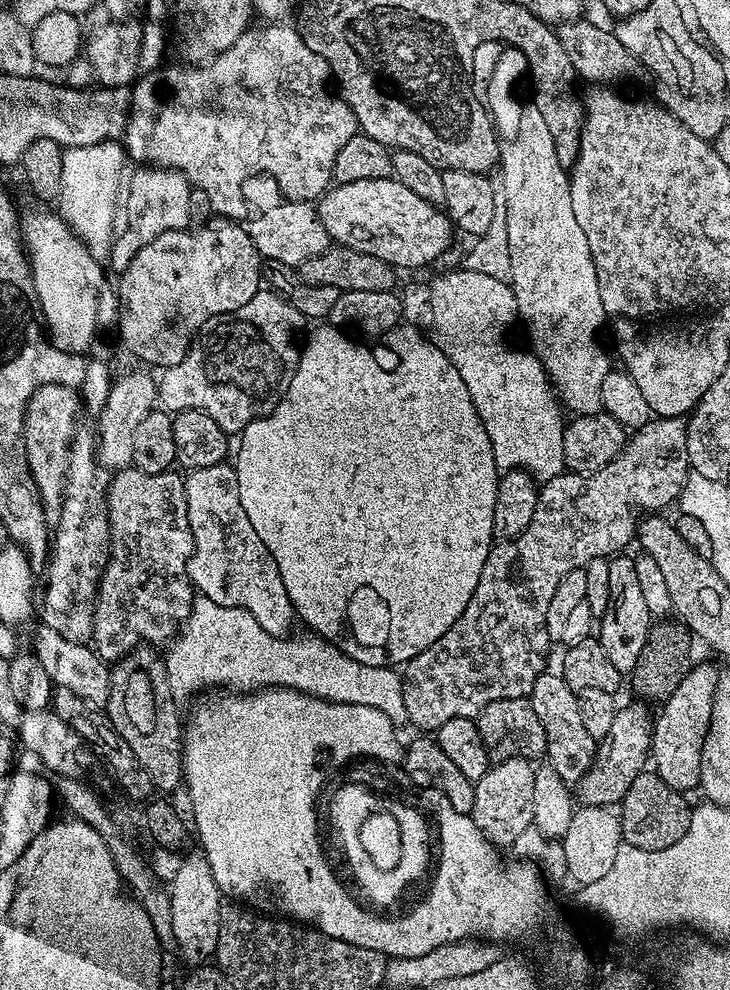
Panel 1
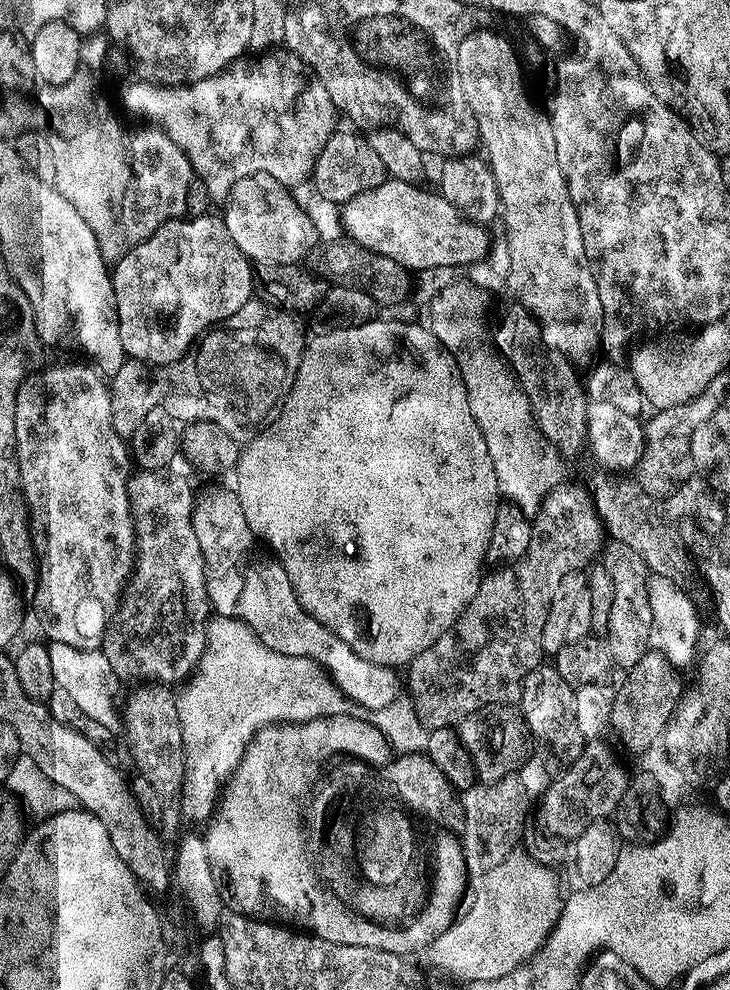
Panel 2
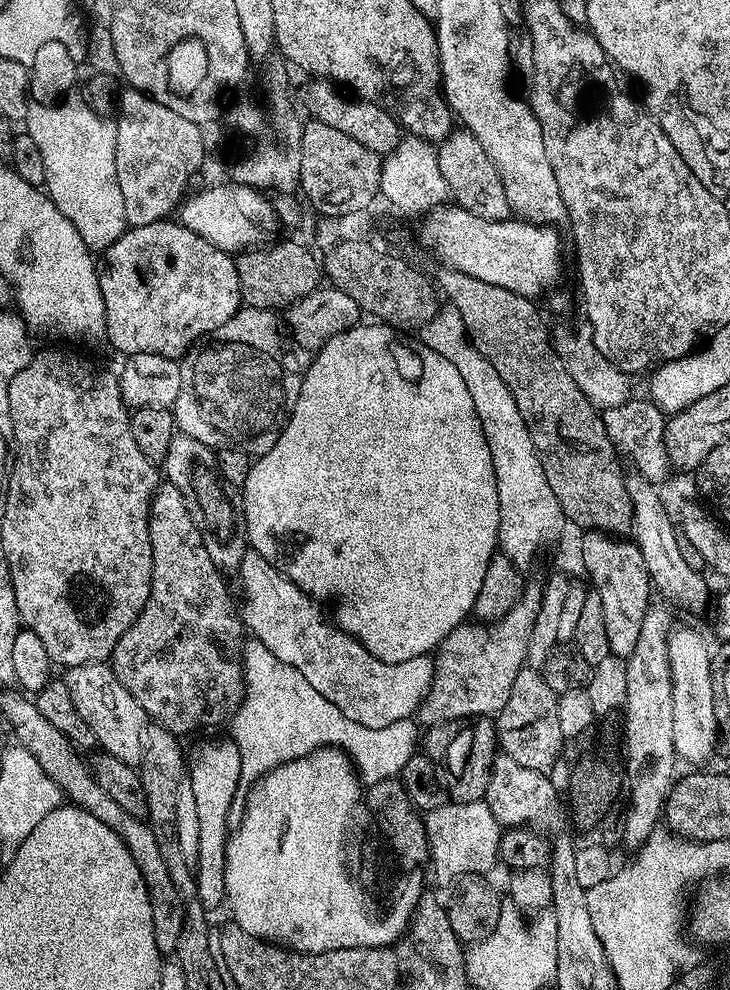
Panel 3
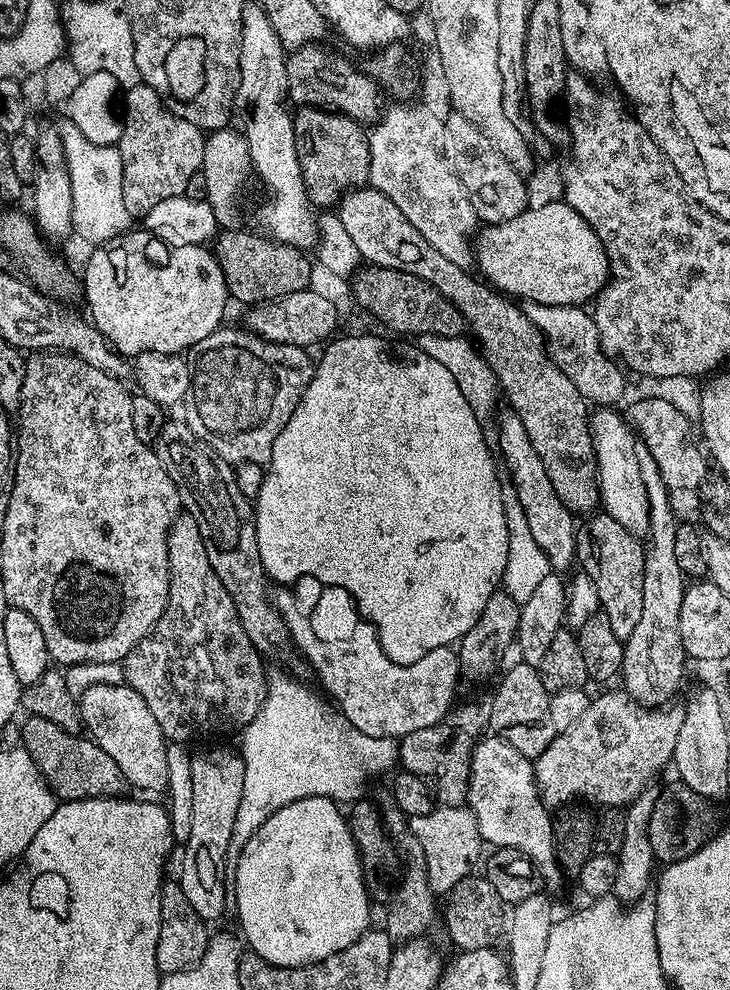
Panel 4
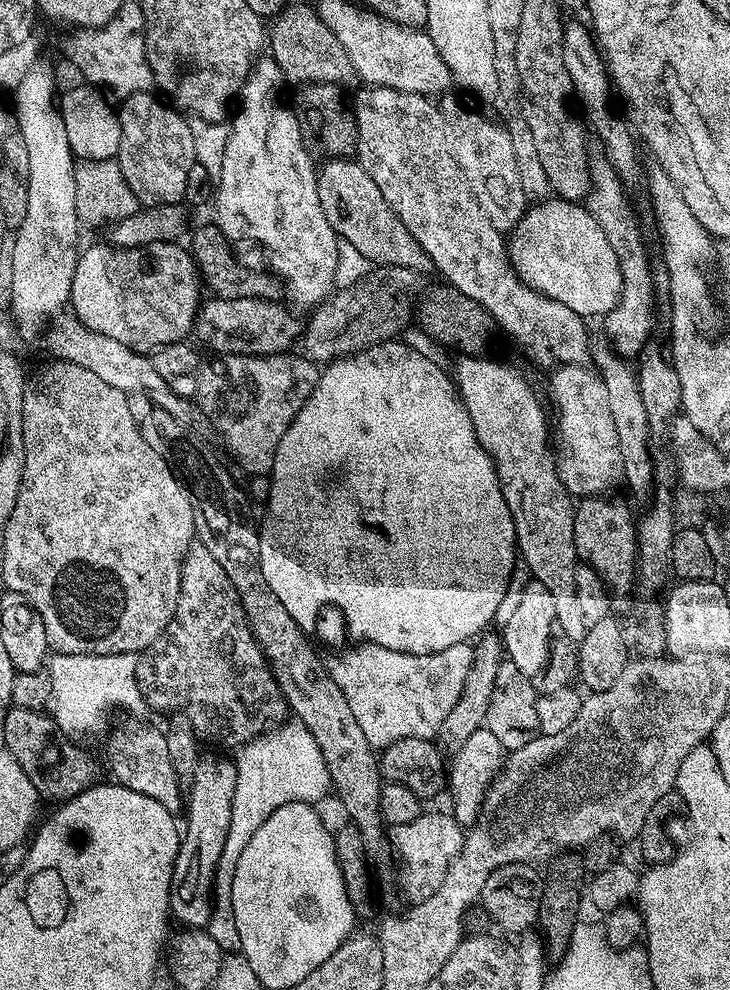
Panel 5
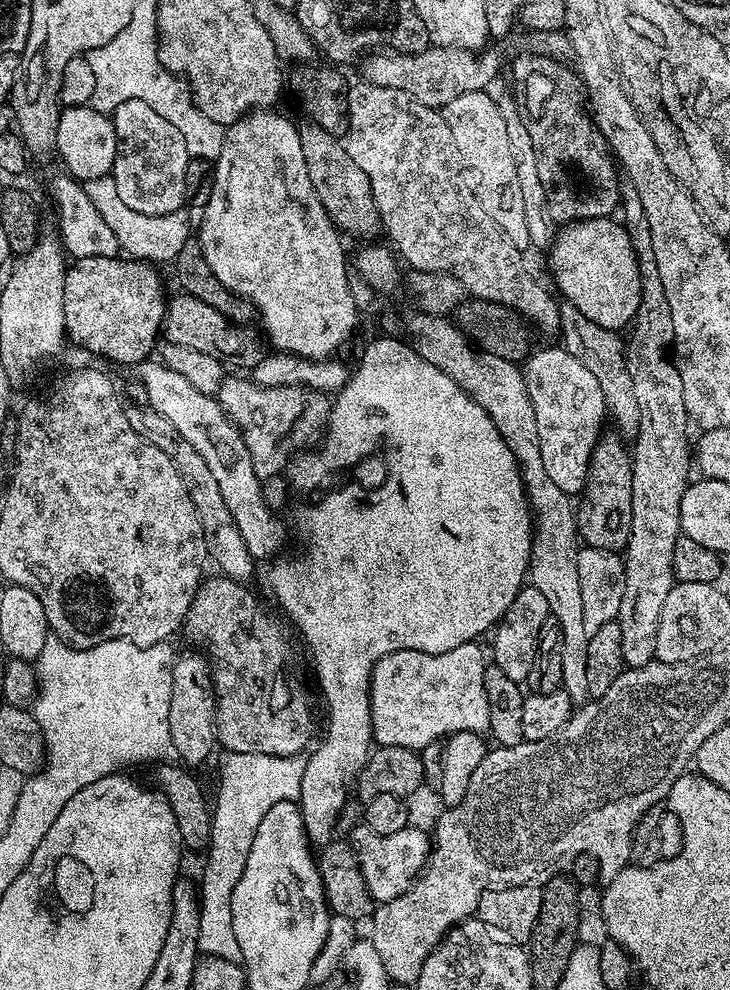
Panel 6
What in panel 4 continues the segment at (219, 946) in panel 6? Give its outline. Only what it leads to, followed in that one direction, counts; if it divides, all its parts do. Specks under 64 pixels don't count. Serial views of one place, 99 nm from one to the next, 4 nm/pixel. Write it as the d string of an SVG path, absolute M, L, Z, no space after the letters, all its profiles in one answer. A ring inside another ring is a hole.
M287 670L276 671L280 672L268 672L268 689L262 702L262 710L258 710L254 722L244 727L244 741L238 744L238 751L244 757L246 766L246 782L242 782L242 802L238 802L238 818L234 818L234 834L230 834L230 850L226 850L226 882L230 886L235 885L238 858L246 842L250 842L253 834L273 814L282 810L282 806L290 806L290 802L298 802L311 796L329 796L337 802L355 801L363 793L360 791L364 788L367 776L380 776L388 771L391 773L400 759L400 745L397 741L362 734L362 730L345 720L339 711L331 707L328 709L304 685L303 679L293 676Z

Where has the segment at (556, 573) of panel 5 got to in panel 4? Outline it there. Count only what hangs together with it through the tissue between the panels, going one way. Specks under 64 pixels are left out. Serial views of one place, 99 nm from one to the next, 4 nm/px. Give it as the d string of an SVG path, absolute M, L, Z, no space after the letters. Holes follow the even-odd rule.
M505 411L500 420L500 452L504 455L504 464L512 475L514 494L526 514L526 522L530 526L530 534L534 542L548 555L549 565L553 569L568 568L574 564L576 554L577 529L572 528L573 513L561 502L558 494L554 494L554 486L550 486L550 474L546 474L546 466L542 466L542 458L534 454L534 446L530 446L530 434L522 426L515 412Z

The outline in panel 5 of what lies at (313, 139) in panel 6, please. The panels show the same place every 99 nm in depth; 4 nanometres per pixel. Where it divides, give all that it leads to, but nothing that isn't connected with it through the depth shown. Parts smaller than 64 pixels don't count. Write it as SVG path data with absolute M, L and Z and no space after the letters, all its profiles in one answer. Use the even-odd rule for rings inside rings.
M325 159L319 165L316 185L318 202L322 202L322 214L326 214L326 222L330 222L341 241L353 245L369 259L372 266L402 266L417 274L433 271L422 246L414 242L414 236L406 230L406 226L402 226L398 214L394 214L386 198L382 198L382 190L378 190L374 178L370 178L370 174L366 174L364 167L355 159Z

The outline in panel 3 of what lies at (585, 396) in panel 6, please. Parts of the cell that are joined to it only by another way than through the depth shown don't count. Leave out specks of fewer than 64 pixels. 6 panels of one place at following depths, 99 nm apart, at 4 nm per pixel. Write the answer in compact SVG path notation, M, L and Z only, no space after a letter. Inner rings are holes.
M639 474L629 475L624 485L632 503L631 535L634 543L642 550L653 589L659 595L661 592L665 601L673 600L678 607L685 608L688 612L704 612L707 608L709 611L708 584L700 577L701 573L697 569L686 566L686 561L682 559L682 553L678 551L677 525L667 516L657 485Z

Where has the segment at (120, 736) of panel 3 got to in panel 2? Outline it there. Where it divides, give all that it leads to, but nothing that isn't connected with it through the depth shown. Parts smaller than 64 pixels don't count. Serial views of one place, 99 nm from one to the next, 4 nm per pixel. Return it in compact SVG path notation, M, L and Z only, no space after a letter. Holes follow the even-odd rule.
M49 643L48 653L56 686L66 690L88 718L113 734L119 733L122 728L122 708L116 705L116 699L120 696L122 681L116 677L114 670L110 670L110 662L106 662L103 651L78 650L65 644Z

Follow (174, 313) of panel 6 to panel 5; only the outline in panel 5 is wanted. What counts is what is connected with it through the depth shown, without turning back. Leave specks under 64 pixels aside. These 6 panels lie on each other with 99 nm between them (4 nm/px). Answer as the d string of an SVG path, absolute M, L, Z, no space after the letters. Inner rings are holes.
M208 298L196 311L196 321L192 324L191 335L196 336L197 345L205 344L216 354L225 356L278 356L289 351L288 348L302 336L299 324L283 303L272 298L238 298L231 300Z

